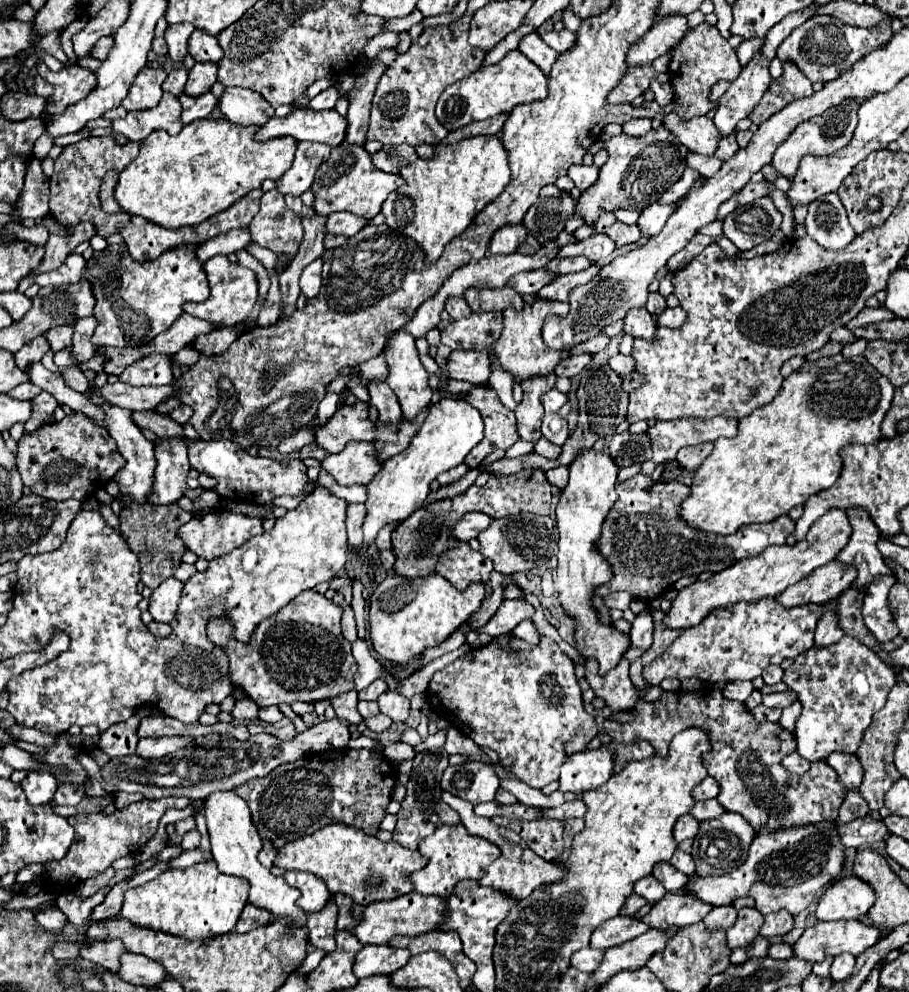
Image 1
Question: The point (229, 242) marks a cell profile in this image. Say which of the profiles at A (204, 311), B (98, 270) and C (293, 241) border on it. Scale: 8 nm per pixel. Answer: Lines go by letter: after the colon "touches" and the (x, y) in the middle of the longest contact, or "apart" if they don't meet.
A: touches (215, 255)
B: touches (196, 255)
C: touches (250, 232)

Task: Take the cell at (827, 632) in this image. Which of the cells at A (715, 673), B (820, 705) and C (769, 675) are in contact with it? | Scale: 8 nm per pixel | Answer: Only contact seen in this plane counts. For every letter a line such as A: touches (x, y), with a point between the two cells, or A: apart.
A: touches (817, 624)
B: touches (830, 644)
C: apart

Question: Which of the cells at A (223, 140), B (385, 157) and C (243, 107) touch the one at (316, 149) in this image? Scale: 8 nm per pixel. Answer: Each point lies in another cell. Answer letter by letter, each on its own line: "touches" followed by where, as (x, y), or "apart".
A: touches (291, 162)
B: apart
C: apart

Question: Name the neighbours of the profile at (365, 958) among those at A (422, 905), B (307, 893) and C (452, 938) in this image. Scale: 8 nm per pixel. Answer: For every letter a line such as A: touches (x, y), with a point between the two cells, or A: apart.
A: touches (376, 944)
B: apart
C: touches (401, 947)

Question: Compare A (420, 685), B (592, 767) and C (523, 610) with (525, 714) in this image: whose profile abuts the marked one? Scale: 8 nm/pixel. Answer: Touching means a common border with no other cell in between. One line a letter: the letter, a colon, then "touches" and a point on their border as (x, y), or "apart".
A: touches (445, 666)
B: touches (566, 759)
C: touches (502, 634)

